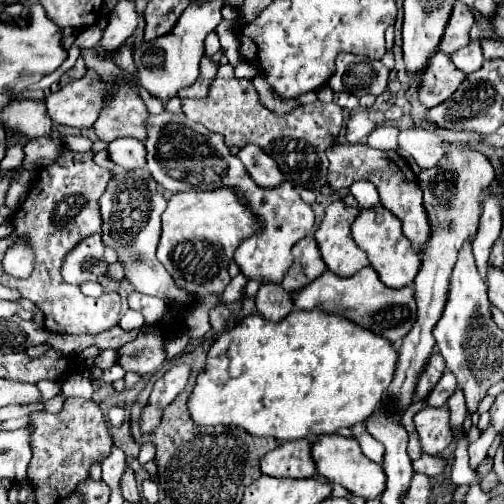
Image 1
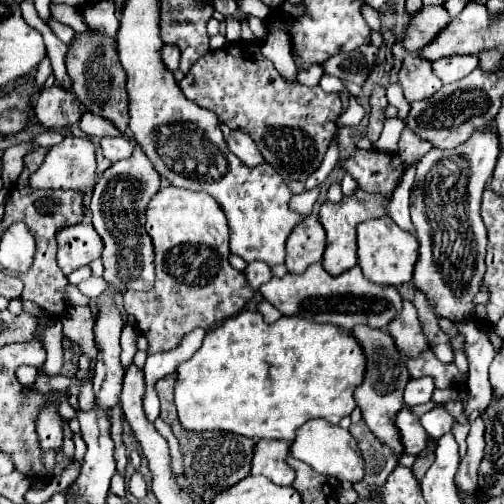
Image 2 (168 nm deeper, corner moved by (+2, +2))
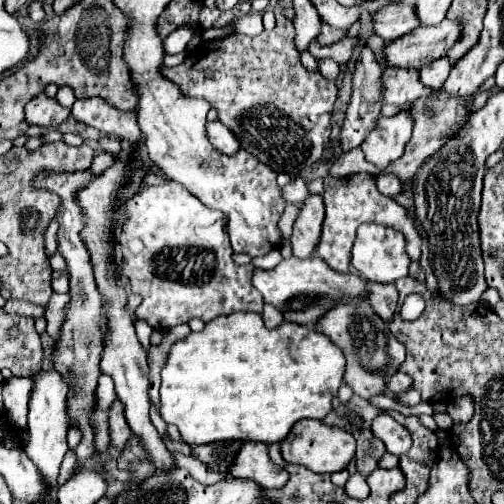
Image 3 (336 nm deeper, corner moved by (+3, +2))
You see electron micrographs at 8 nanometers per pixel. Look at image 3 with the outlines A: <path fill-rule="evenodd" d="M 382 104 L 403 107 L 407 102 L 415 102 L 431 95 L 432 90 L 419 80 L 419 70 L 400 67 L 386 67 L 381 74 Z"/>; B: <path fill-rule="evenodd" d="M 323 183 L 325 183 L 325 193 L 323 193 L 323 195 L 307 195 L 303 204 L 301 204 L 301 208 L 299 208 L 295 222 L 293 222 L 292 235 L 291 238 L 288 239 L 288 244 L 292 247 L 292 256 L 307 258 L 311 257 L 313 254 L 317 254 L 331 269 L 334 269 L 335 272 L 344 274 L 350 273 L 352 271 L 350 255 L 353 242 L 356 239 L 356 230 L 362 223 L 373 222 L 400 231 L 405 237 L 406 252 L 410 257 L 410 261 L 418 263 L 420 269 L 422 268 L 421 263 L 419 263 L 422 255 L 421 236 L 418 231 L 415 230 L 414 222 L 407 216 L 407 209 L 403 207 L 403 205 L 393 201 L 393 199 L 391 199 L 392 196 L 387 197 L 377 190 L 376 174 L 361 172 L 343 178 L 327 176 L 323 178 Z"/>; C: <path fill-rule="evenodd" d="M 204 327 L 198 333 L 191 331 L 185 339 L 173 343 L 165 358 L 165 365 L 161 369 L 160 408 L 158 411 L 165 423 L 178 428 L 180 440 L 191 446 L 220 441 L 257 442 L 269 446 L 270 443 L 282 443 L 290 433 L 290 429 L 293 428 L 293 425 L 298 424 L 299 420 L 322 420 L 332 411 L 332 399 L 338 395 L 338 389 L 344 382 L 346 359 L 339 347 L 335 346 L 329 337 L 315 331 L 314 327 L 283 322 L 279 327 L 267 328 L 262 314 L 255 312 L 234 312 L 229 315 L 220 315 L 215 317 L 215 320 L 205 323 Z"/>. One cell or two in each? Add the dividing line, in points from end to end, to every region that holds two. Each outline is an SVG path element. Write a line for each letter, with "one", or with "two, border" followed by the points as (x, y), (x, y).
A: one
B: two, border (322, 195), (324, 216), (320, 235), (314, 247), (314, 253)
C: one

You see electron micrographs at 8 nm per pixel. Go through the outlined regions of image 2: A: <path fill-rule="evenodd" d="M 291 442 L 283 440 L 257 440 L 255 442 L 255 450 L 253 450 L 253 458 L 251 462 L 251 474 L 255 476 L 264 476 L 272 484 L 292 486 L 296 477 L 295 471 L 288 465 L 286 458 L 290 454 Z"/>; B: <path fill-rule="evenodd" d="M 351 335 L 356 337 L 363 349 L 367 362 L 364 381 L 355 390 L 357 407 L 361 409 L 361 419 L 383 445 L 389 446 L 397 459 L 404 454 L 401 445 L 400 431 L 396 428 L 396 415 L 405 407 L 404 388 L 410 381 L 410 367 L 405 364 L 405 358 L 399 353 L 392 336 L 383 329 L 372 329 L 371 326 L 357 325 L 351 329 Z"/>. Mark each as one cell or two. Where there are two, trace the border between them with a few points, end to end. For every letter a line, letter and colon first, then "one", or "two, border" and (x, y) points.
A: one
B: one

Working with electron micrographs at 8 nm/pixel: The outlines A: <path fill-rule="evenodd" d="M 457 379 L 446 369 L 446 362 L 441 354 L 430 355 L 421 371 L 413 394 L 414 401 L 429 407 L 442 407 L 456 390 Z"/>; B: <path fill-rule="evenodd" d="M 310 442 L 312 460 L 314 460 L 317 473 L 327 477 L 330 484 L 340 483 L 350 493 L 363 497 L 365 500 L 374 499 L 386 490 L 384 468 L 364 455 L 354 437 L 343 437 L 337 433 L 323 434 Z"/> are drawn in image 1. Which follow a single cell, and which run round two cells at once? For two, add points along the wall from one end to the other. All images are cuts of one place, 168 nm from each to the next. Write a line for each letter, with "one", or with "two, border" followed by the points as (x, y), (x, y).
A: two, border (445, 368), (428, 391), (424, 403)
B: one

